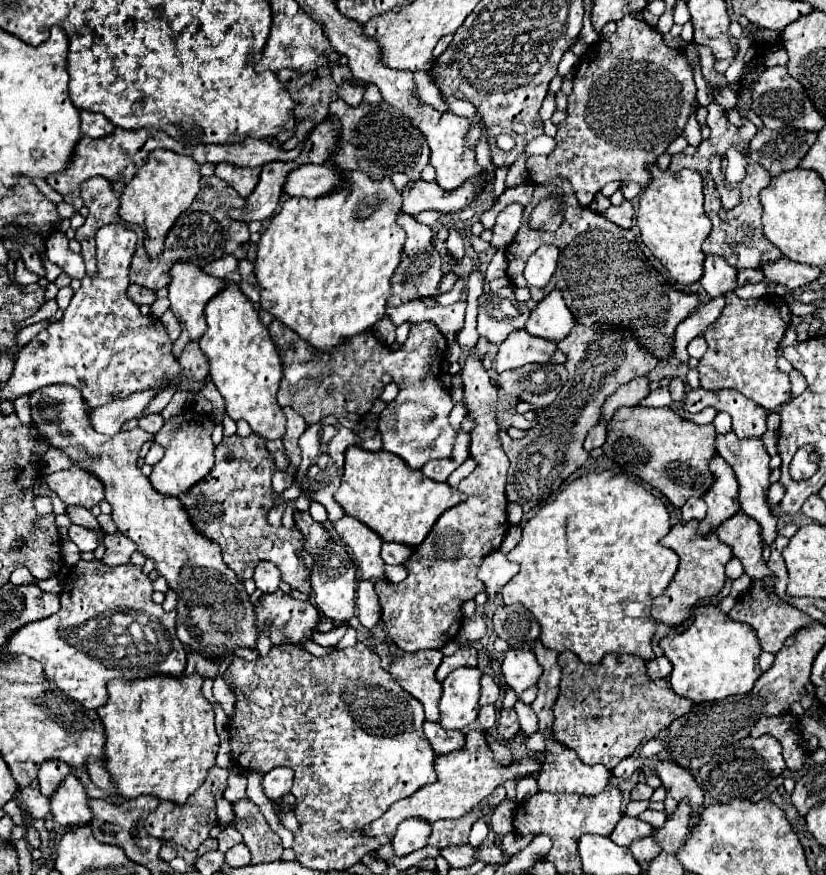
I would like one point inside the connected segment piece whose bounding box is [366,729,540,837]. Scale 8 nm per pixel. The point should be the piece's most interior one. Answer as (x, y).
(464, 778)

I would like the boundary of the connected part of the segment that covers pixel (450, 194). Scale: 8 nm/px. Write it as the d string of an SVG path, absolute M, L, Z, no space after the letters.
M486 173L478 177L478 183L464 183L458 187L458 191L444 191L438 183L428 183L428 181L418 181L410 185L402 193L404 207L402 211L408 215L422 213L426 209L434 209L440 213L452 213L458 209L464 209L474 203L474 199L486 189Z

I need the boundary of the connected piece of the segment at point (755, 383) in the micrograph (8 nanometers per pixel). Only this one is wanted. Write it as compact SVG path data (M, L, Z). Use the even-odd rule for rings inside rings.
M726 293L726 307L722 309L722 315L702 335L708 343L708 349L698 363L702 387L708 391L736 389L766 411L778 411L780 405L792 397L788 375L776 365L776 351L790 319L790 307L780 295L740 299L736 293Z

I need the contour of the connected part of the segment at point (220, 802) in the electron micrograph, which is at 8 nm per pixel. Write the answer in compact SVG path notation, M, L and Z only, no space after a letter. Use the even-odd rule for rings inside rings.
M218 795L218 799L216 799L216 813L218 813L220 823L232 823L234 821L232 805L222 795Z

